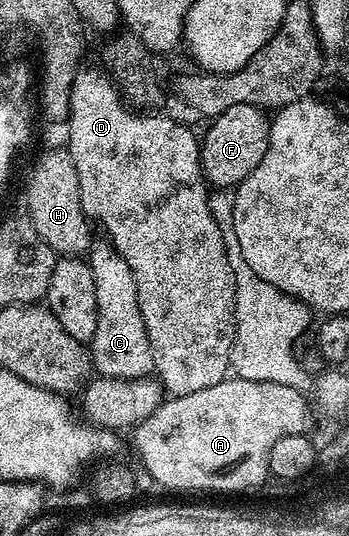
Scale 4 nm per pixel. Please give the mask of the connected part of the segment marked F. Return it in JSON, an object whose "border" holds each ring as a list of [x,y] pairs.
{"border":[[[233,104],[233,108],[210,119],[208,126],[211,127],[201,134],[199,143],[199,164],[203,168],[204,179],[215,188],[240,186],[245,180],[245,176],[249,176],[249,172],[253,172],[253,168],[257,168],[257,164],[261,164],[261,156],[265,156],[265,148],[269,148],[271,118],[268,111],[253,104]]]}

